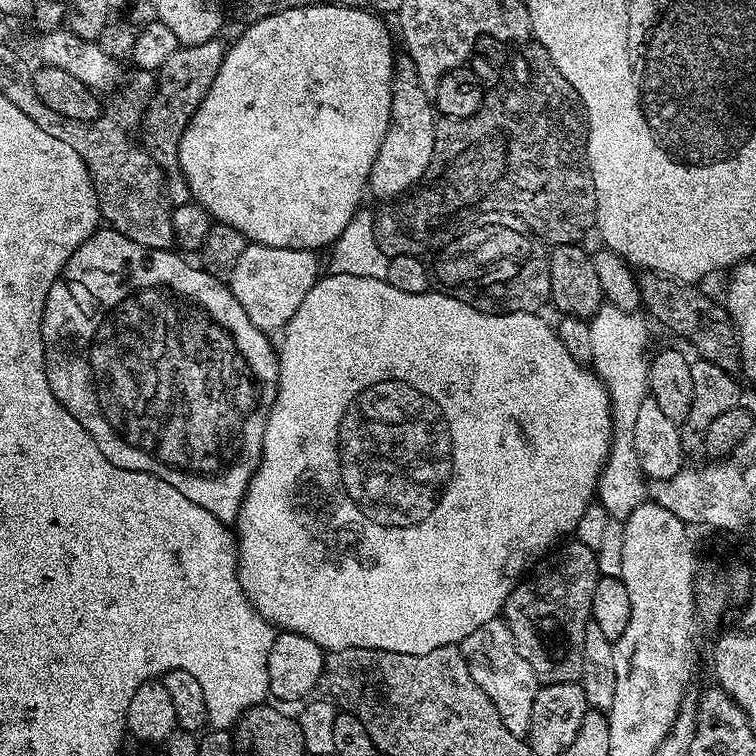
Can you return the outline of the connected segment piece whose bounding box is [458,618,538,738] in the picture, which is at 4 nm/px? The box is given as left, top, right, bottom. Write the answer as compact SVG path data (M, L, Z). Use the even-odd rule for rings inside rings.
M500 618L486 622L478 626L478 630L474 630L474 634L466 637L458 647L462 658L466 658L466 666L470 666L470 678L474 678L474 682L482 686L482 694L494 702L494 710L498 710L506 730L521 738L527 737L538 681L534 670L530 670L530 662L518 654L518 646L514 646L514 634L510 634L508 625Z

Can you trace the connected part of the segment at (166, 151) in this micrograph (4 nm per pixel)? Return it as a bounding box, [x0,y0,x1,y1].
[145,38,226,205]

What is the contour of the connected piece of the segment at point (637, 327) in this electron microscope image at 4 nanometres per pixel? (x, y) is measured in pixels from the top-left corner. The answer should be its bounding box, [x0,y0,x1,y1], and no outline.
[591,306,649,436]

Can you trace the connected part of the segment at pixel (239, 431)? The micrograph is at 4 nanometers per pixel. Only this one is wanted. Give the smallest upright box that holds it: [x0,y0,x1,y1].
[42,226,280,526]

